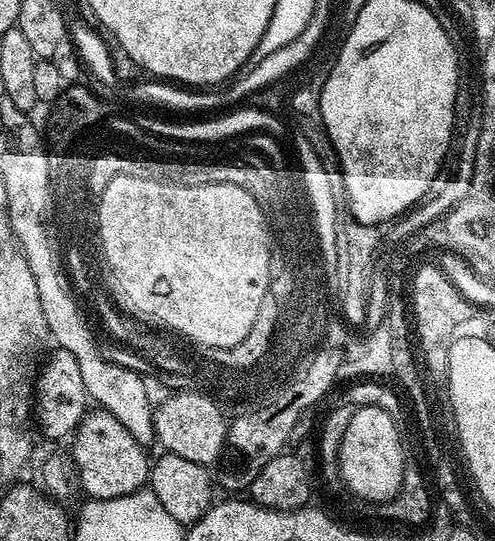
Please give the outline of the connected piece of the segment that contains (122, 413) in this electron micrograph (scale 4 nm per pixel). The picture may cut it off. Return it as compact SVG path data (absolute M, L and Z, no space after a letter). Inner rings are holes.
M69 285L63 289L41 289L39 303L43 303L43 319L47 319L52 344L70 355L75 355L75 363L79 363L79 371L83 374L83 387L88 400L94 406L115 415L115 419L119 419L119 423L123 423L123 427L131 431L131 439L142 443L149 443L149 440L152 442L155 437L155 405L154 402L149 402L149 389L144 381L146 378L140 372L127 371L127 367L119 367L99 355L95 334L89 330L73 293L74 290Z

